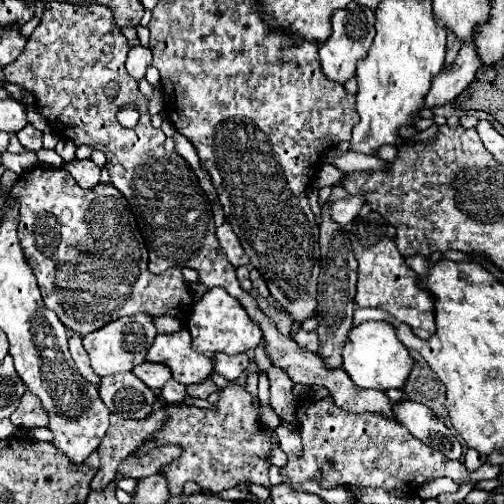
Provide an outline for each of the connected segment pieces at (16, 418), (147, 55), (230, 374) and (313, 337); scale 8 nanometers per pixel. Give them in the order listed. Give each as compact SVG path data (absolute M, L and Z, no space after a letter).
M30 391L24 393L10 419L16 427L30 429L32 427L48 426L48 414L42 409L39 399L34 397Z
M142 45L130 49L128 59L126 59L126 69L128 69L128 73L130 73L136 81L144 79L146 69L148 69L150 65L152 65L152 53L150 53L150 49L146 49L146 47L142 47Z
M216 353L216 365L214 371L226 379L238 379L242 371L248 367L248 357L246 353L236 353L236 355L226 355L226 353Z
M300 331L300 333L296 333L296 343L300 345L300 349L304 349L304 351L312 351L312 353L318 353L320 351L320 337L318 337L318 333L316 331Z

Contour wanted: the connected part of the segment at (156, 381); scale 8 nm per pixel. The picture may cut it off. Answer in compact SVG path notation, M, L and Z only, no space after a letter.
M150 361L134 367L132 373L134 373L138 379L142 379L150 389L160 389L160 387L164 387L164 383L172 377L172 375L170 375L170 369L168 369L166 365L162 365L162 363L150 363Z

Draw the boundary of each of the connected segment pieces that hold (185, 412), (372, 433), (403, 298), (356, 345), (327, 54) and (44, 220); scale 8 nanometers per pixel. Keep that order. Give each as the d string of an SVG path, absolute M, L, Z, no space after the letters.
M232 385L222 389L220 401L212 409L188 405L174 405L174 409L168 409L168 423L150 439L156 439L160 445L174 443L184 449L178 461L162 469L162 475L166 475L174 495L182 493L182 485L186 481L196 481L210 493L220 493L222 489L230 489L246 481L270 489L270 437L264 433L262 425L258 425L252 401L254 397L244 387Z
M330 395L324 399L302 399L298 401L296 407L296 429L300 431L302 437L302 453L298 457L290 455L288 463L280 469L280 475L290 479L292 483L306 483L310 479L316 479L316 483L324 489L328 487L382 487L384 491L402 491L402 493L412 493L426 481L434 481L438 477L450 477L454 483L464 485L464 483L474 483L480 479L496 479L500 473L498 465L484 463L476 471L468 471L462 461L450 461L448 457L440 455L440 451L434 451L432 447L420 443L418 439L412 439L400 423L392 417L376 415L376 413L350 413L340 409Z
M370 213L368 217L356 217L352 221L350 243L352 243L352 249L354 249L356 261L358 261L358 293L356 293L354 301L356 301L358 307L378 307L378 309L382 309L388 315L396 317L398 321L408 323L420 339L430 339L430 335L434 333L434 327L436 327L434 325L434 299L432 299L432 293L420 287L418 275L404 263L404 257L398 253L398 249L394 245L394 239L396 239L396 229L382 215Z
M364 321L348 333L348 343L342 349L342 367L358 387L368 389L404 389L416 361L408 347L398 339L396 327L386 321Z
M352 1L348 7L338 9L332 15L332 35L320 45L320 65L330 81L346 83L356 75L356 61L368 53L368 45L374 39L374 9Z
M36 165L20 175L10 191L14 203L20 205L18 239L28 265L32 267L44 305L74 333L88 335L106 323L124 315L148 313L188 319L194 297L184 281L182 267L172 267L162 275L148 271L148 249L140 233L138 221L132 219L132 209L126 197L112 183L98 183L94 189L82 189L66 169Z

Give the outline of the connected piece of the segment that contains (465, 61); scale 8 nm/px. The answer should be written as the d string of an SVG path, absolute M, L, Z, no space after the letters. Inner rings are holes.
M474 43L462 45L456 61L450 67L444 67L440 75L436 75L424 107L436 107L454 101L474 81L480 65L482 59L476 51L476 45Z

